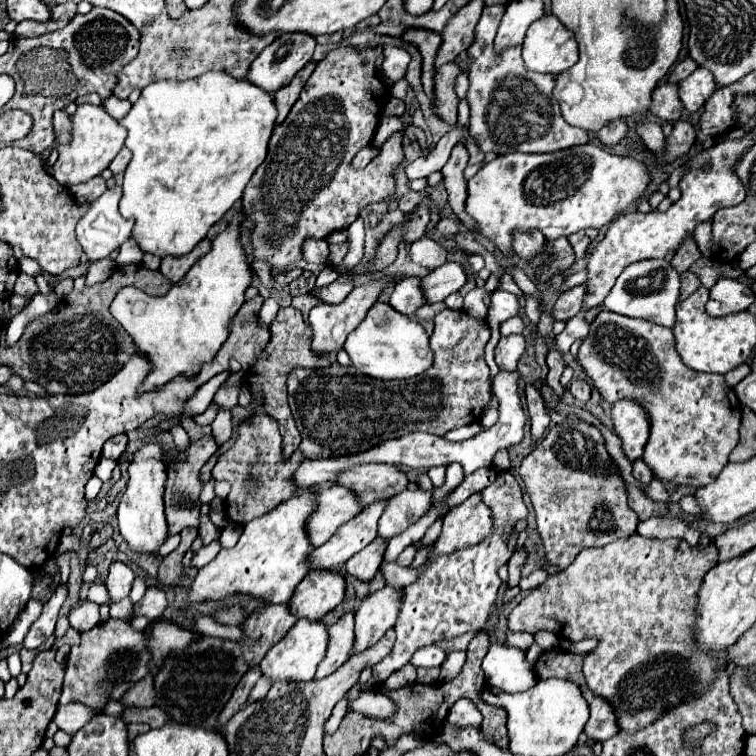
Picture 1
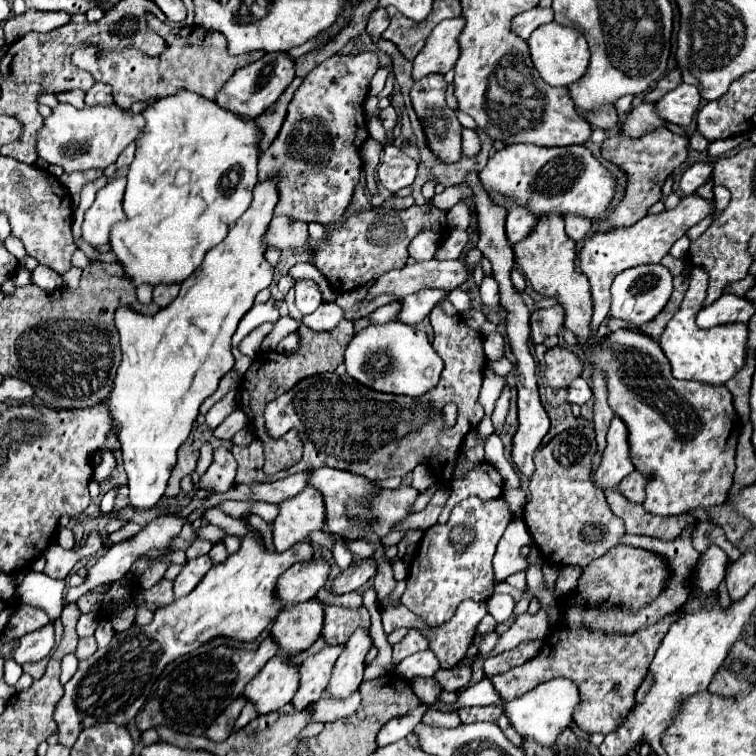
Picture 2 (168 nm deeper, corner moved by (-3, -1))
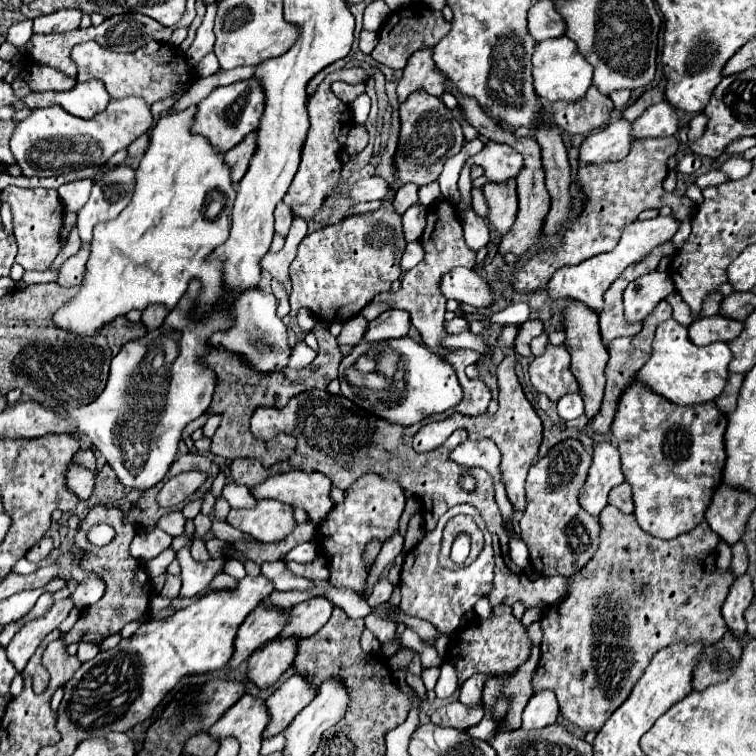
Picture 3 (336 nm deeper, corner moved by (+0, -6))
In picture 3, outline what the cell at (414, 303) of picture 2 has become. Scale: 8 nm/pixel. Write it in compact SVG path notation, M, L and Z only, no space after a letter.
M391 309L381 313L377 319L369 323L369 331L365 333L365 341L383 341L383 339L397 339L405 337L411 327L409 311L405 309Z

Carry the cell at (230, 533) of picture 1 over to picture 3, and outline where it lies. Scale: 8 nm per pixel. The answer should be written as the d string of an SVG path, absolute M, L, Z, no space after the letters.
M227 557L225 559L225 565L223 565L223 569L225 569L225 573L229 573L233 579L243 579L247 573L245 573L245 569L243 569L243 563L239 563L235 557L231 559L231 557Z

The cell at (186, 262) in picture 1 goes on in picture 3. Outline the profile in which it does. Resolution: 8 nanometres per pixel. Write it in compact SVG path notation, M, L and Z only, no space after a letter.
M149 305L149 307L143 311L141 321L147 325L147 331L153 331L153 329L161 327L165 315L167 315L167 307L165 307L165 305Z

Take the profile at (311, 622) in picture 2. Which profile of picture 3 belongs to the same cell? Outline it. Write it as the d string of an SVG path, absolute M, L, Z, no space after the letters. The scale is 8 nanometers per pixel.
M295 635L271 639L249 657L249 679L259 687L273 685L293 665L297 647L299 639Z

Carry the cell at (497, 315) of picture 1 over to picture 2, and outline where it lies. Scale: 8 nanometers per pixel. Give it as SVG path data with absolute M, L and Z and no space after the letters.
M492 276L482 278L480 294L482 294L482 302L484 302L486 308L496 308L498 306L498 284L496 284L496 280Z

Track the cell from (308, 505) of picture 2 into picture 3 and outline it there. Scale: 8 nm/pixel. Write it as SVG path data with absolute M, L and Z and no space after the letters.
M263 499L253 509L231 509L227 521L263 543L283 541L295 529L293 505Z

